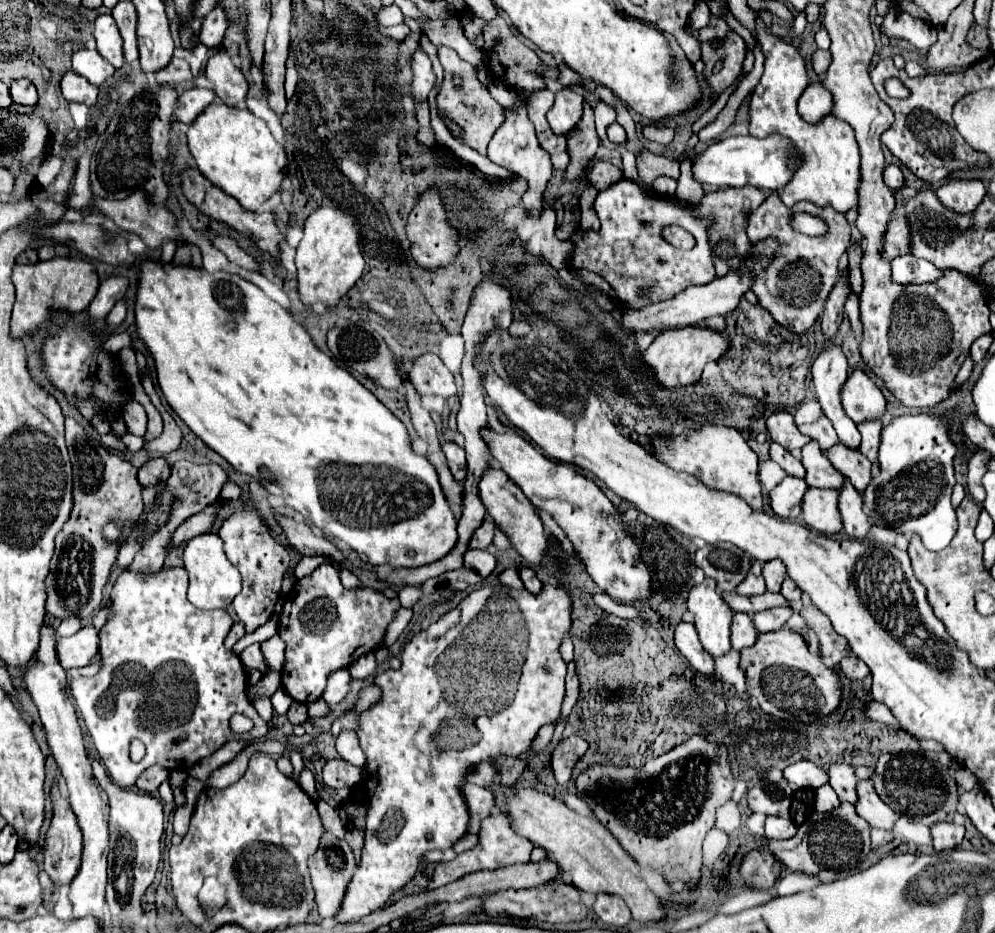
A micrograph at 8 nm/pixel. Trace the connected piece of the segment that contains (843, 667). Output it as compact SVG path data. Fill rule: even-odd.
M846 656L840 662L840 672L848 678L848 680L862 680L870 670L866 668L866 664L862 664L862 660L858 660L856 656Z

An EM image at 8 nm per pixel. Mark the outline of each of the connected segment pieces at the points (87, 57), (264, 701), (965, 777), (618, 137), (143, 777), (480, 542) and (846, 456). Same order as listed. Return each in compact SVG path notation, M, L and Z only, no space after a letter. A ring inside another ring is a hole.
M86 48L72 54L72 70L96 86L104 84L116 72L116 68L110 62L106 62L98 50Z
M254 696L254 698L252 698L252 704L254 704L256 712L258 712L266 722L272 720L272 704L270 704L270 698L268 698L268 696Z
M961 765L960 768L955 771L955 779L957 784L966 791L972 790L978 784L978 780L974 774Z
M610 124L608 126L608 140L610 142L614 142L614 144L622 144L624 140L626 140L626 132L624 132L624 128L620 126L620 124Z
M150 766L150 768L146 768L142 774L140 774L140 778L136 780L136 786L140 788L140 790L144 790L144 792L150 792L150 794L154 794L156 790L158 790L158 786L162 784L162 782L166 782L170 776L168 776L168 770L166 768L162 768L162 766Z
M490 518L484 519L482 526L478 530L474 530L472 540L468 544L468 550L484 550L492 544L492 534L494 534L494 522Z
M838 442L830 450L826 450L826 458L832 462L832 466L838 472L842 472L844 476L850 478L850 482L854 484L854 488L858 492L862 492L862 488L866 488L866 484L870 484L872 462L860 450L848 448L846 444Z

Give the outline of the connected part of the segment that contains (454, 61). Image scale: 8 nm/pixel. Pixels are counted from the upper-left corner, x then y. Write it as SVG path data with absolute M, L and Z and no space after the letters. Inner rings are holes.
M438 46L438 58L440 64L444 68L444 80L442 80L442 88L436 96L436 106L438 106L438 116L440 120L452 120L454 124L460 126L462 134L458 136L460 144L466 144L470 148L474 148L476 152L480 152L482 156L486 156L486 148L492 140L492 136L496 134L496 130L504 124L504 108L490 96L488 88L478 80L476 68L468 62L464 62L452 48L448 46ZM454 76L460 76L462 84L456 86L454 84Z

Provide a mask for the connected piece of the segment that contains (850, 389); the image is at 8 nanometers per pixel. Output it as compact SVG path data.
M854 368L848 374L840 398L846 416L852 418L856 424L868 418L880 418L886 408L886 400L880 388L874 384L864 368Z

